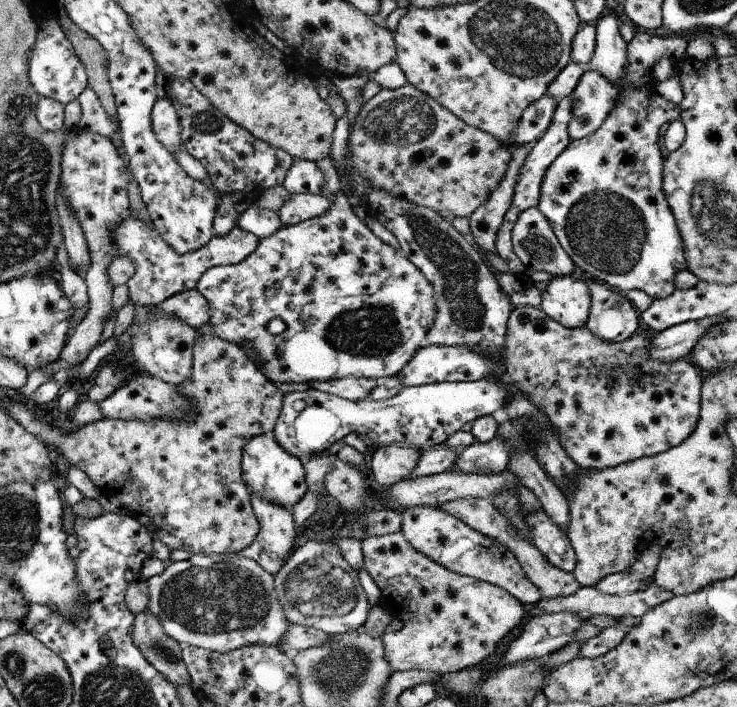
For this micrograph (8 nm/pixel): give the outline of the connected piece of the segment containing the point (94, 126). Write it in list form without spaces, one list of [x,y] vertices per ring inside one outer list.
[[[87,86],[77,99],[82,109],[82,117],[79,121],[81,127],[104,136],[115,135],[119,130],[119,122],[110,120],[109,113],[102,108],[101,100],[96,96],[93,88]]]

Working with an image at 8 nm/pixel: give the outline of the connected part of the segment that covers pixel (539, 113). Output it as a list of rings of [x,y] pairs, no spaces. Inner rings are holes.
[[[544,95],[540,100],[532,102],[520,118],[512,142],[516,145],[530,144],[534,145],[538,139],[546,132],[550,122],[552,122],[552,114],[555,111],[554,97]]]

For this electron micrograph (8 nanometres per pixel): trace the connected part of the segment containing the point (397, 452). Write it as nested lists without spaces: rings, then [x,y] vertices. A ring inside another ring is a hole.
[[[397,443],[381,446],[373,451],[368,463],[369,475],[388,488],[412,474],[421,453],[417,448]]]

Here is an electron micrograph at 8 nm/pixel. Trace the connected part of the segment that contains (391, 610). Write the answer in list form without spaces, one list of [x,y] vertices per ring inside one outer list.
[[[401,531],[382,536],[366,536],[361,540],[361,547],[364,569],[382,594],[378,600],[379,605],[393,619],[400,620],[403,624],[400,631],[389,631],[382,637],[384,658],[393,671],[423,670],[442,675],[481,664],[494,653],[502,639],[517,631],[523,624],[526,607],[518,598],[495,584],[462,576],[440,566],[412,548]]]

